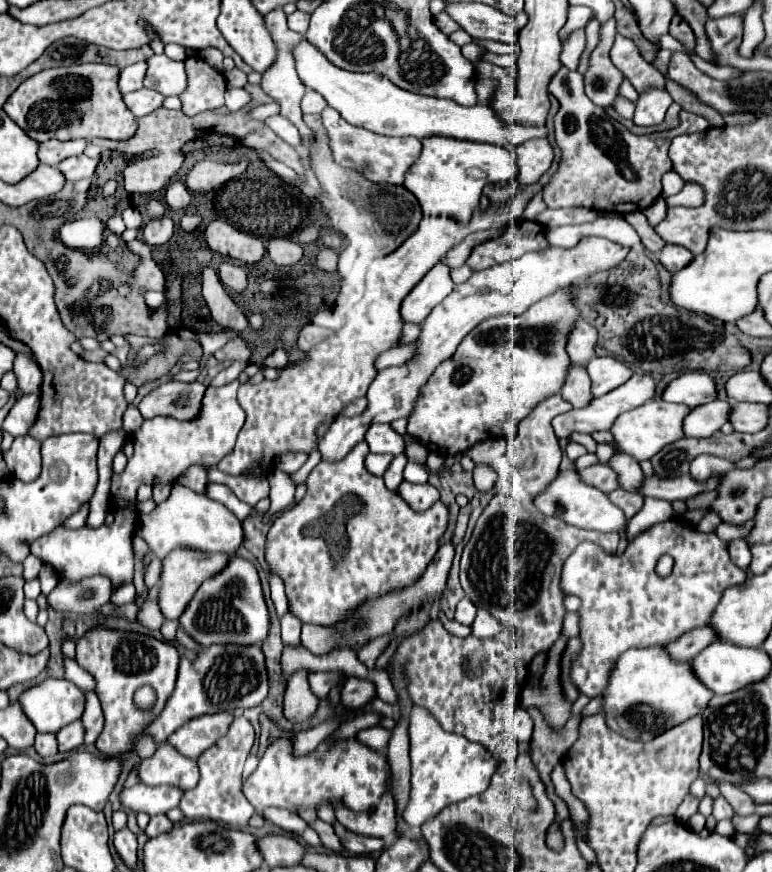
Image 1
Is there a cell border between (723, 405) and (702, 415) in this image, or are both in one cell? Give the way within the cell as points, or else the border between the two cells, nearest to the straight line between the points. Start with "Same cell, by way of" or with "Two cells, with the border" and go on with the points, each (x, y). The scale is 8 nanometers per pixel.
Same cell, by way of (712, 408)

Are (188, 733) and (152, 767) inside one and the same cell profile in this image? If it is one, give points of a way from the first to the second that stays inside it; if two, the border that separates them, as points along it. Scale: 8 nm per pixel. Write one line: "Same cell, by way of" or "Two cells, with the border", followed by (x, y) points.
Two cells, with the border (167, 741), (173, 748), (175, 748), (177, 752), (180, 752), (183, 756), (186, 756), (191, 760), (197, 761)

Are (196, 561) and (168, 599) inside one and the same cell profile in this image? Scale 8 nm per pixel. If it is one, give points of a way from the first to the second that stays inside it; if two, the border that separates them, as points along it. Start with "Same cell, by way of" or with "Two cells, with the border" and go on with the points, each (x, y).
Same cell, by way of (181, 581)

